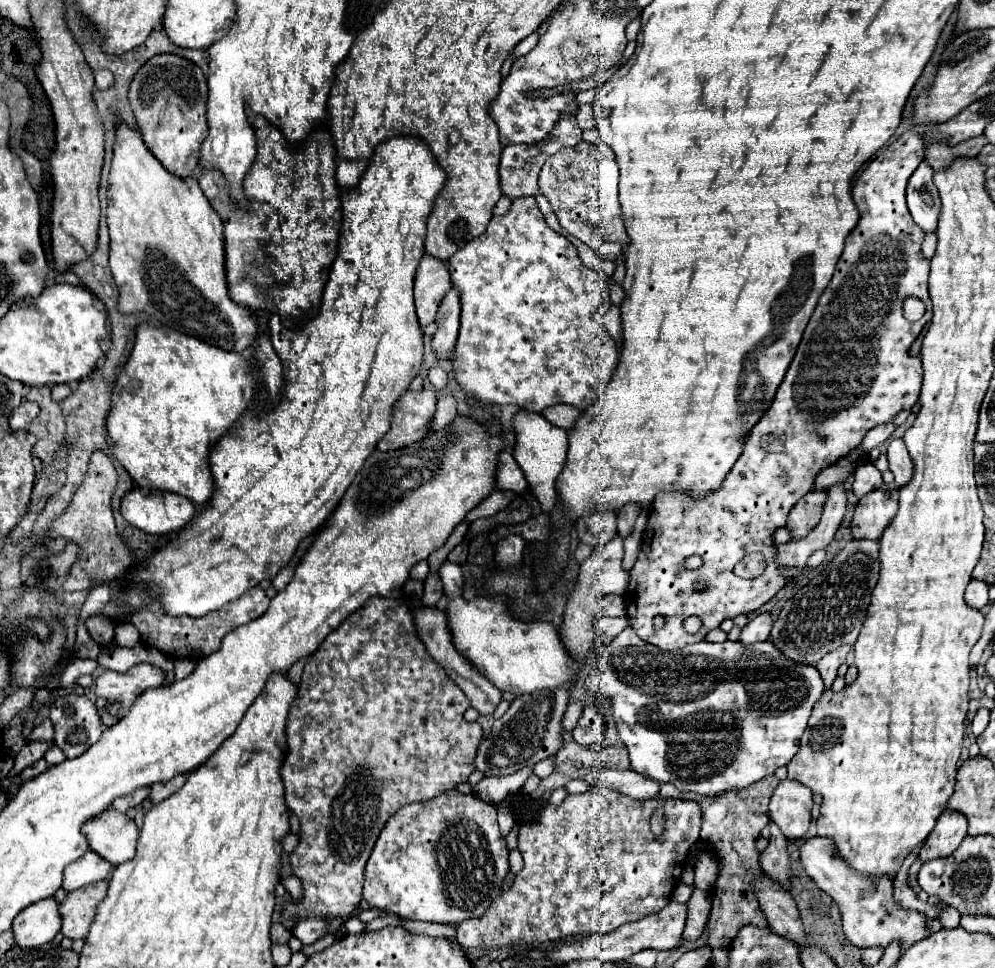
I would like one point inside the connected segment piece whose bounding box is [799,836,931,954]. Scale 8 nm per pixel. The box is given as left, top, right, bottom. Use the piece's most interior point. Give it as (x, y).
(871, 917)

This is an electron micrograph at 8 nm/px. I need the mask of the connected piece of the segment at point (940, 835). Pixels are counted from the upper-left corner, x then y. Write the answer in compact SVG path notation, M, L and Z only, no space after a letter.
M945 810L939 816L935 830L929 834L925 846L921 848L919 860L929 862L953 854L953 850L961 844L965 836L967 836L967 818L955 810Z

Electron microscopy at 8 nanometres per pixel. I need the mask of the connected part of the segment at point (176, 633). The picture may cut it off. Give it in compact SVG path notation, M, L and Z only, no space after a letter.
M255 586L247 594L243 594L239 600L223 606L223 610L205 614L203 618L167 616L163 612L163 608L159 606L159 602L153 602L149 608L143 608L143 610L131 614L129 622L139 630L141 640L147 646L155 646L157 650L161 650L163 654L169 654L171 658L189 658L193 662L199 662L199 660L207 658L209 654L217 652L217 648L219 648L219 644L221 644L221 640L227 632L231 632L233 628L237 628L241 624L247 624L255 618L259 618L267 608L269 608L267 594L263 592L263 588Z

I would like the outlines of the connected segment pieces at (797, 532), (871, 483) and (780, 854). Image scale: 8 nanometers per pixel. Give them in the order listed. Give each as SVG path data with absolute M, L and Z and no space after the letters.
M819 488L819 490L811 490L807 494L807 498L801 498L791 514L789 514L789 522L787 528L793 532L793 540L799 540L803 536L809 534L809 530L813 530L819 520L821 520L821 512L827 500L827 490L829 488Z
M867 462L867 464L863 464L863 466L859 466L855 470L855 476L853 476L853 494L857 498L863 498L865 494L877 490L881 484L883 484L881 472L871 462Z
M769 822L769 846L761 852L761 866L763 872L781 884L783 890L791 888L791 864L789 864L789 850L787 850L787 840L783 838L781 830L775 826L775 822Z

